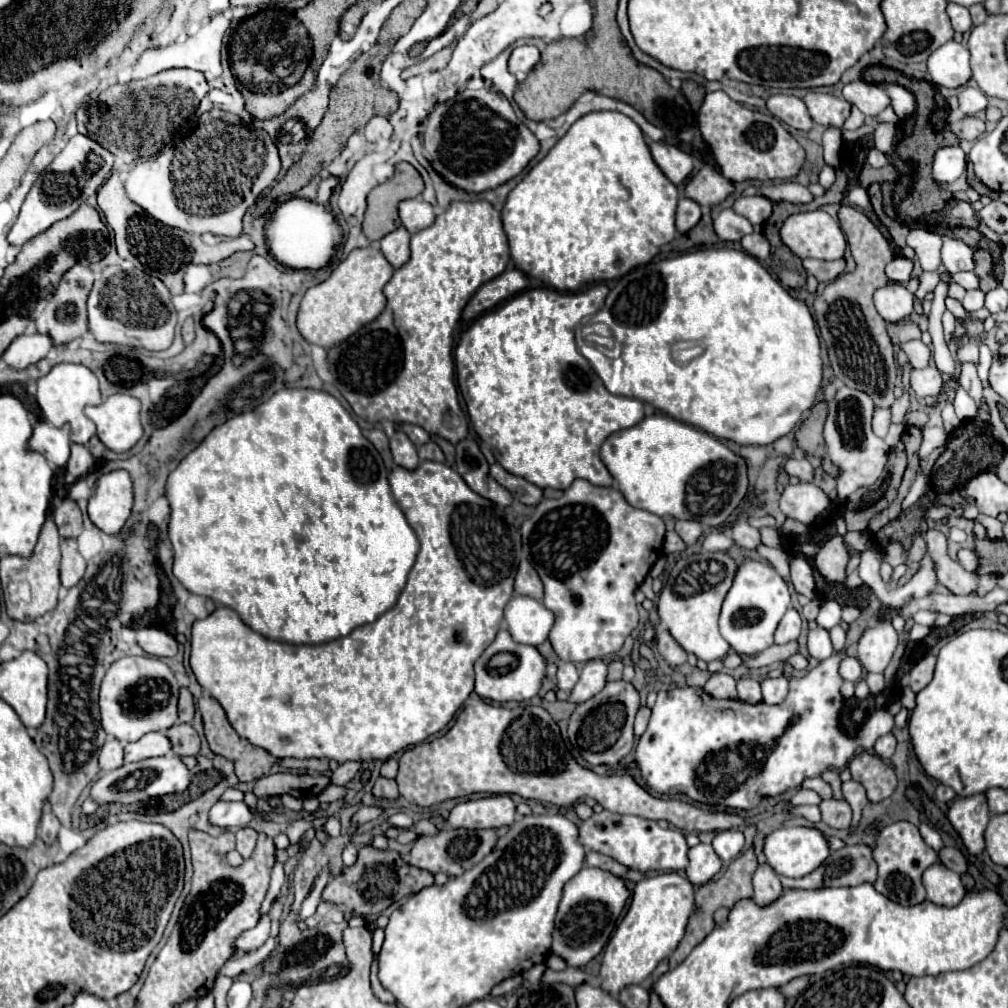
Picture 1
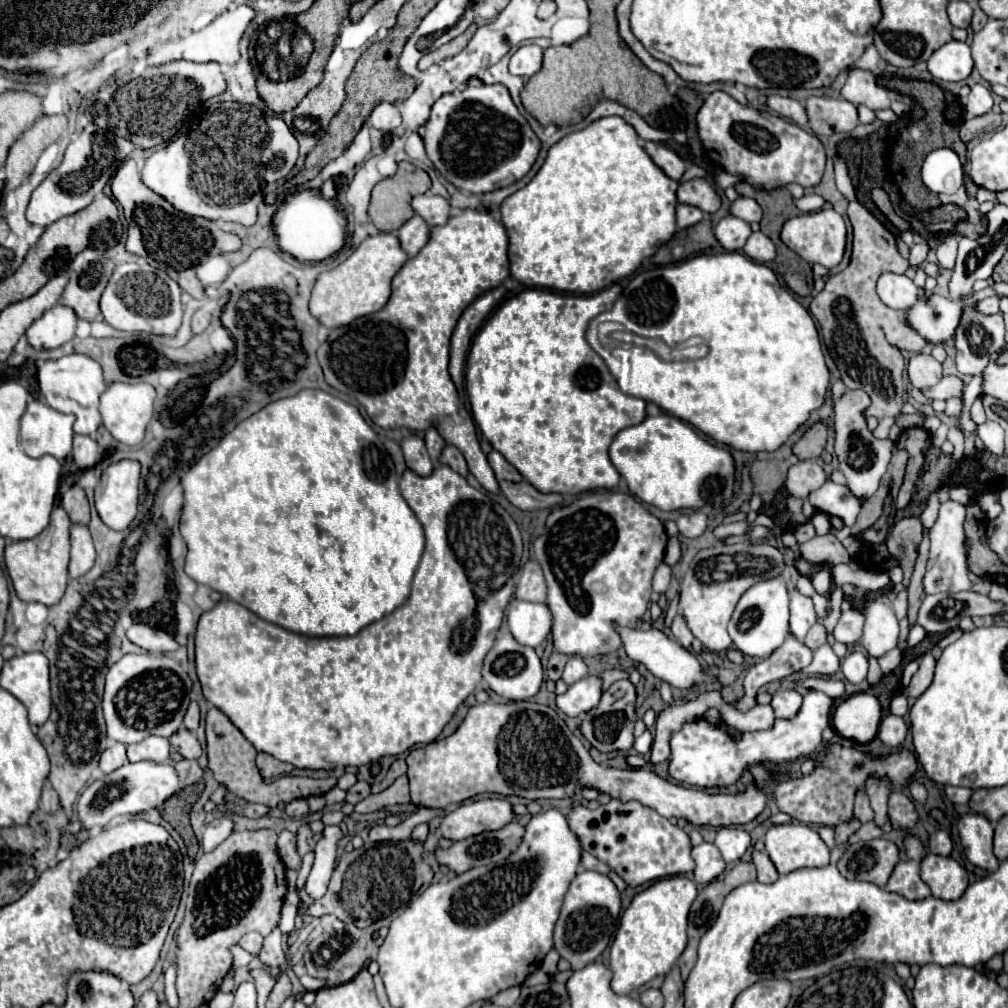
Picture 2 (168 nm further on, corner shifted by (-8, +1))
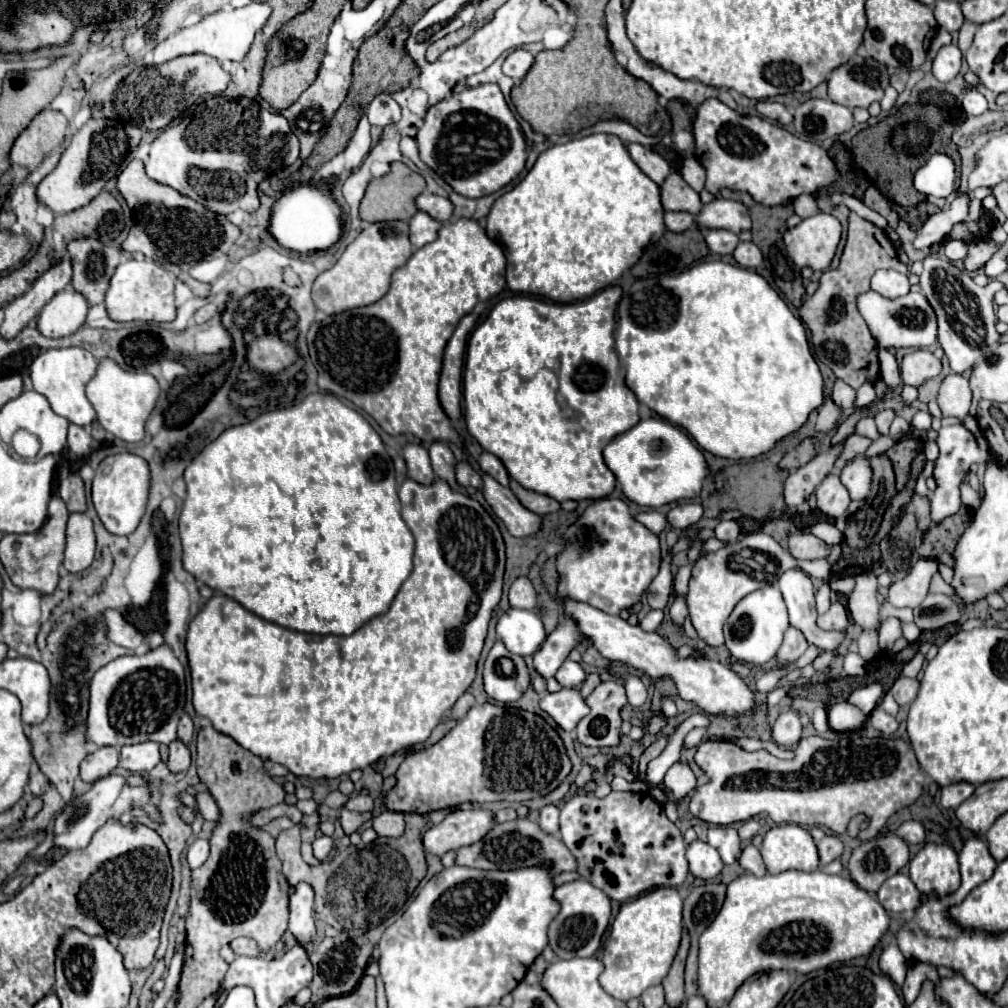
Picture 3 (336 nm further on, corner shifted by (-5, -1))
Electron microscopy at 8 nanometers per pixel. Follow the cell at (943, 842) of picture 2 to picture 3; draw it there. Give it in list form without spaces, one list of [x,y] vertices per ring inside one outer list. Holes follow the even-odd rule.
[[[904,821],[896,829],[896,835],[908,843],[924,843],[924,839],[926,839],[926,831],[924,831],[922,823],[918,823],[918,821]]]

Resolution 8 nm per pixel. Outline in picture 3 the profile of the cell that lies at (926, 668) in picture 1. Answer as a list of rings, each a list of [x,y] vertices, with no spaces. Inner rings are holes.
[[[898,677],[896,683],[892,685],[890,693],[896,699],[898,705],[910,705],[920,689],[920,681],[918,679],[908,679],[908,677]]]

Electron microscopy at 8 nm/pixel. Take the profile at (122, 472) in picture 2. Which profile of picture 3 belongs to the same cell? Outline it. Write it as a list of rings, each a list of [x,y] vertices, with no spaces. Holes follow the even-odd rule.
[[[132,453],[110,455],[98,465],[92,481],[92,503],[100,521],[110,533],[130,535],[138,527],[148,499],[148,473],[148,463]]]

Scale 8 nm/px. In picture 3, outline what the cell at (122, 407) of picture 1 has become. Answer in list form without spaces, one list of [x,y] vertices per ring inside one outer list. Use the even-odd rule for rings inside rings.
[[[102,359],[102,363],[98,363],[96,377],[86,387],[86,395],[96,409],[100,425],[126,443],[138,443],[144,439],[144,423],[154,409],[158,393],[160,389],[152,375],[126,373],[112,359]]]

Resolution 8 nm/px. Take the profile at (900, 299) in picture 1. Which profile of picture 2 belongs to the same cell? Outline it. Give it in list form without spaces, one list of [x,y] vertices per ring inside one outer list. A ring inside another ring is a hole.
[[[883,273],[877,281],[877,295],[891,309],[907,309],[919,297],[919,289],[907,275]]]

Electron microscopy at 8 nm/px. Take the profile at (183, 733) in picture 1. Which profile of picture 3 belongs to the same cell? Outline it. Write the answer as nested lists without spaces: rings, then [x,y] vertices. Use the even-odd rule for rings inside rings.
[[[172,741],[170,747],[170,759],[168,759],[168,767],[172,773],[178,773],[178,771],[188,771],[190,767],[190,749],[180,741]]]

